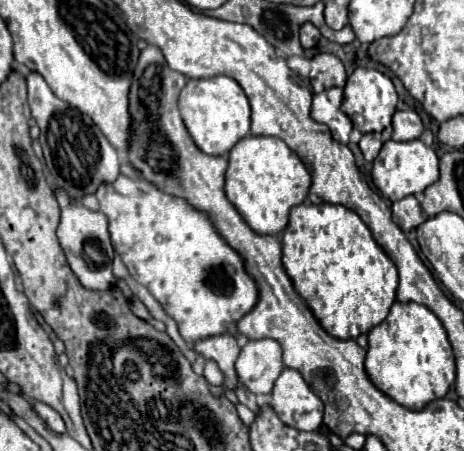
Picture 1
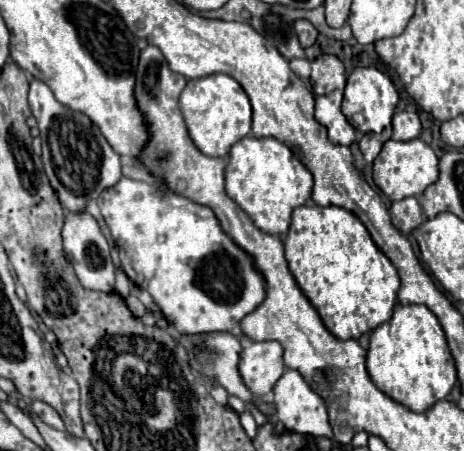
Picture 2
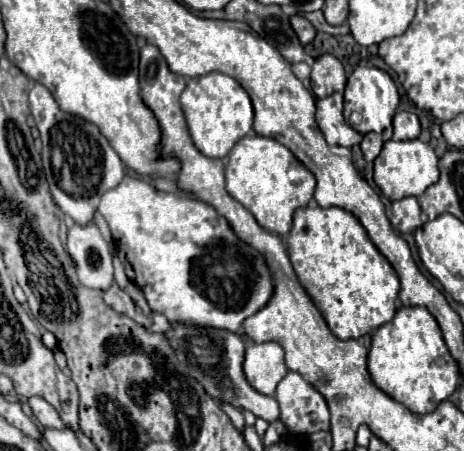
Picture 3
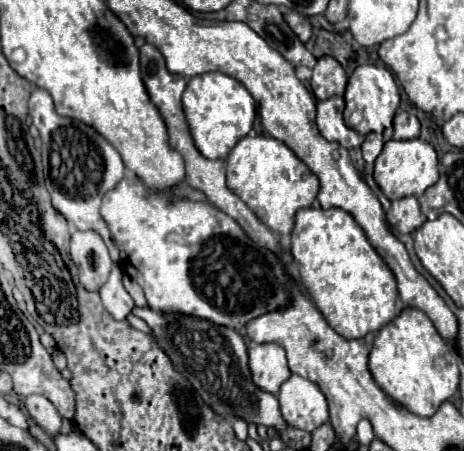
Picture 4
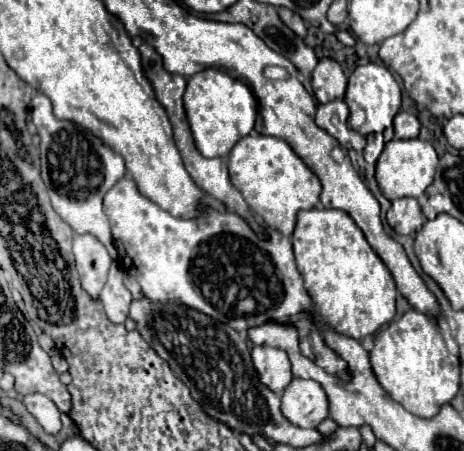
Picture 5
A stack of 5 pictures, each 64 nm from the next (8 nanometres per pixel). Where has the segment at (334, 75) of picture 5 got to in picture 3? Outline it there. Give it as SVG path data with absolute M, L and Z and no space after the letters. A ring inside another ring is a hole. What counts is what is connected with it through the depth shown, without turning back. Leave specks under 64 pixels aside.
M322 54L312 66L312 92L316 98L330 96L332 92L344 92L346 72L338 58L332 54Z

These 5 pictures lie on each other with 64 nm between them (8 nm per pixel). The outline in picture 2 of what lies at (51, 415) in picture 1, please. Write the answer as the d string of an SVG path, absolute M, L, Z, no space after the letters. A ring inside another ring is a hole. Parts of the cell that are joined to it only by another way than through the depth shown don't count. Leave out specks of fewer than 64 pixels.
M34 400L34 402L30 404L30 410L36 412L36 416L40 416L40 420L44 420L44 424L48 424L48 426L52 426L52 428L56 428L56 430L64 430L62 418L58 416L58 412L56 412L50 404L46 404L46 402L42 402L42 400Z

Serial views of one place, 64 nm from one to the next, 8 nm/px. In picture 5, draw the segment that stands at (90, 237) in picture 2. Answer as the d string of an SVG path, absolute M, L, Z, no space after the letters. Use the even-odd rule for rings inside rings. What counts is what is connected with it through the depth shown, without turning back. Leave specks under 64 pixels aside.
M82 234L74 238L74 258L82 288L92 298L98 298L106 284L108 268L112 264L108 250L92 234Z

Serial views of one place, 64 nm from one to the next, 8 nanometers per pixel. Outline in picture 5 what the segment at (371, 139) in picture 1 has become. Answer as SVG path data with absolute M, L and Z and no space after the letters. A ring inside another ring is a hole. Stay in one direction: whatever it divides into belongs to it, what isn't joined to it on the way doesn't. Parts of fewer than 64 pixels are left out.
M370 134L370 136L368 136L368 144L366 144L366 148L364 148L364 160L366 160L368 164L376 164L378 156L382 154L382 150L384 150L384 140L382 140L382 136Z

